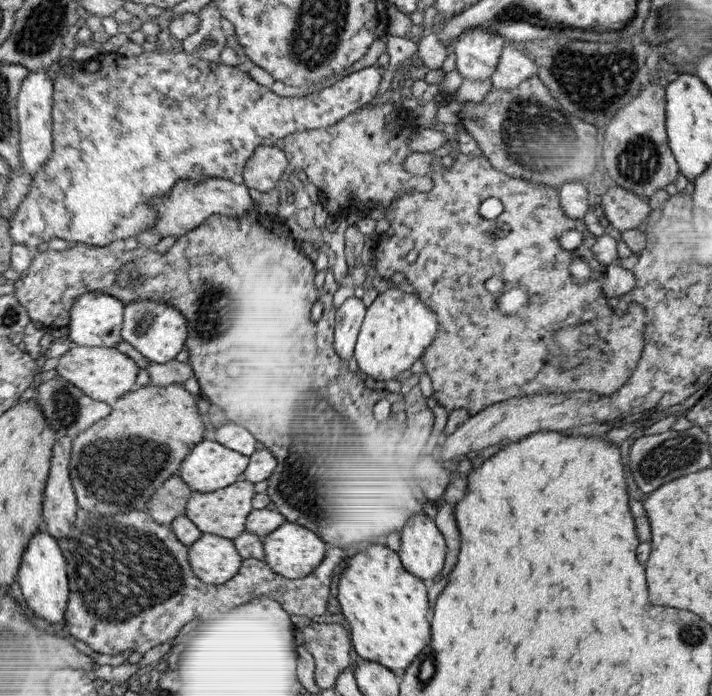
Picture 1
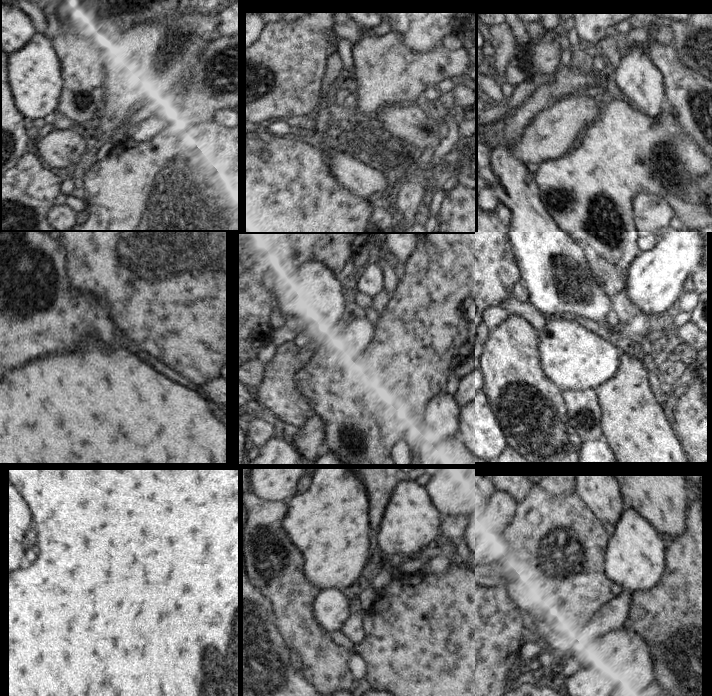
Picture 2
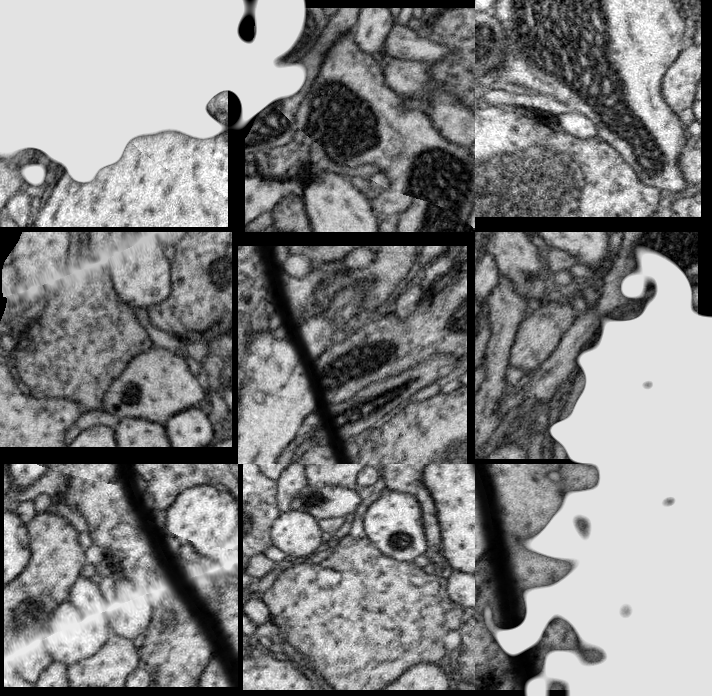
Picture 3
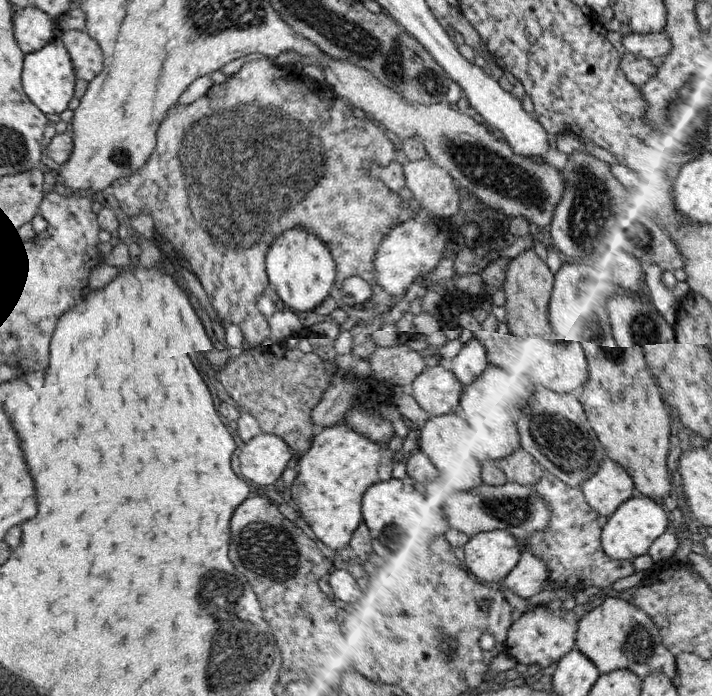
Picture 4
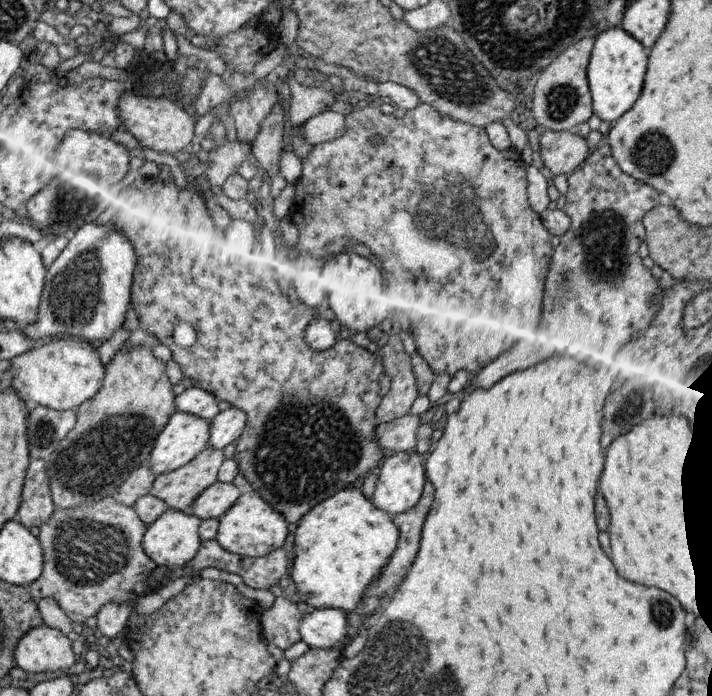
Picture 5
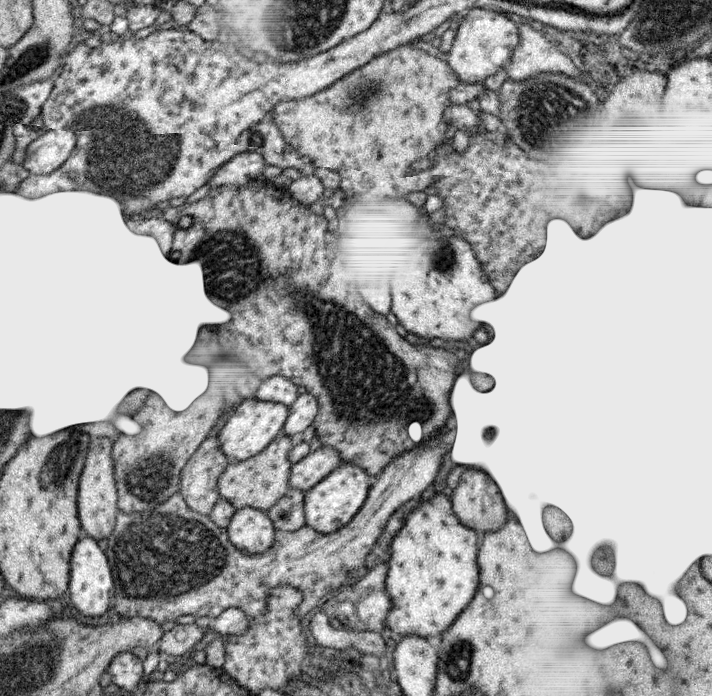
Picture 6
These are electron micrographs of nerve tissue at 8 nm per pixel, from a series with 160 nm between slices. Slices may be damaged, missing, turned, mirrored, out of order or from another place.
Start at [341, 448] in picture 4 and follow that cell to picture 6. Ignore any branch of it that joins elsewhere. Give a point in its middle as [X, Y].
[431, 565]

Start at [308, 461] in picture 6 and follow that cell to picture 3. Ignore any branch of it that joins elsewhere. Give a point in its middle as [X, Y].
[323, 502]

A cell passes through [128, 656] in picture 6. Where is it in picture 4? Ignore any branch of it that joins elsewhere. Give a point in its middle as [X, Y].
[615, 633]

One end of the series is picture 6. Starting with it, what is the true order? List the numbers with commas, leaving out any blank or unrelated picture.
6, 1, 5, 2, 3, 4

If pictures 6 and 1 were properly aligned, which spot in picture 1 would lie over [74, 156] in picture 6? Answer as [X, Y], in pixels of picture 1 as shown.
[51, 171]

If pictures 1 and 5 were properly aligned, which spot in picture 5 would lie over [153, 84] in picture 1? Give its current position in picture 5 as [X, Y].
[90, 65]

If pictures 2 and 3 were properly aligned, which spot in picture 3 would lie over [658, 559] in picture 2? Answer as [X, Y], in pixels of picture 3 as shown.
[119, 290]

